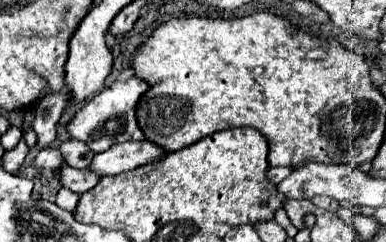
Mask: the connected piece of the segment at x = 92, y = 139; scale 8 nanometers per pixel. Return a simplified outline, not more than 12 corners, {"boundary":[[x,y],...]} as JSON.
{"boundary":[[135,75],[99,91],[67,125],[95,153],[143,141]]}

